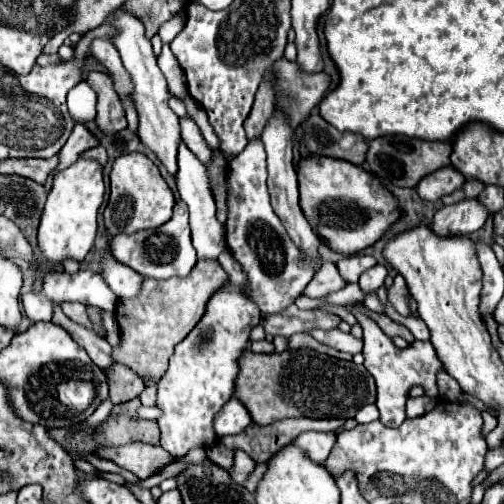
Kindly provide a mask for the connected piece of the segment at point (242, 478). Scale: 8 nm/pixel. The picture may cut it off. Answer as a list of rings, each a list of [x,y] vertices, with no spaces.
[[[237,451],[235,463],[233,463],[233,467],[231,467],[229,475],[233,477],[233,481],[237,481],[237,483],[241,483],[241,485],[243,485],[243,483],[247,481],[247,477],[253,473],[253,469],[255,469],[253,459],[249,459],[249,455],[245,455],[243,451]]]

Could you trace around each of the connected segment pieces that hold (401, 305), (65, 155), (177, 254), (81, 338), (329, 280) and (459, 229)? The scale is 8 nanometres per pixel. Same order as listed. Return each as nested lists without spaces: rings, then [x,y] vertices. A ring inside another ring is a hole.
[[[397,275],[393,287],[389,289],[389,301],[403,317],[415,317],[415,315],[411,315],[411,309],[407,305],[407,297],[409,297],[409,291],[407,291],[405,279],[401,275]]]
[[[77,123],[75,129],[73,129],[73,133],[71,133],[71,137],[69,137],[67,143],[65,143],[65,147],[59,151],[59,165],[57,165],[57,169],[49,175],[49,179],[47,179],[47,183],[45,183],[45,191],[51,191],[53,179],[55,179],[55,175],[57,175],[59,171],[67,169],[71,163],[75,163],[75,161],[79,159],[79,155],[81,155],[85,149],[91,149],[91,147],[95,147],[95,145],[99,145],[99,141],[89,133],[89,129],[87,129],[85,125]]]
[[[177,201],[173,207],[173,217],[157,227],[157,229],[145,229],[137,233],[117,233],[113,235],[109,243],[109,253],[115,257],[115,261],[135,269],[143,277],[153,277],[153,279],[169,279],[169,277],[187,277],[191,269],[197,263],[195,249],[191,245],[189,237],[189,213],[183,201]]]
[[[55,307],[53,323],[61,325],[61,327],[65,327],[69,333],[73,333],[73,339],[87,351],[87,355],[91,357],[91,361],[93,361],[97,367],[101,367],[105,373],[111,371],[111,367],[113,367],[115,361],[113,361],[113,357],[111,357],[111,345],[107,343],[107,339],[97,337],[93,331],[77,325],[77,323],[73,323],[71,319],[65,317],[65,313],[63,313],[59,307]]]
[[[325,263],[325,267],[321,267],[321,271],[305,287],[303,295],[311,297],[311,299],[317,299],[317,297],[323,297],[327,293],[333,293],[333,291],[337,291],[341,287],[345,287],[345,281],[339,275],[337,267],[333,263]]]
[[[461,201],[455,205],[445,205],[435,211],[431,221],[431,231],[439,237],[457,237],[471,235],[483,227],[487,219],[487,209],[479,201]]]

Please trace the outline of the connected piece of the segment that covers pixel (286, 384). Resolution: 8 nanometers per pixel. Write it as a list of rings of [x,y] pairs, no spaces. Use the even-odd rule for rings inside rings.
[[[287,349],[283,353],[243,351],[233,397],[245,405],[253,423],[269,425],[289,417],[351,419],[363,405],[377,399],[375,379],[353,361],[333,359],[313,349]]]

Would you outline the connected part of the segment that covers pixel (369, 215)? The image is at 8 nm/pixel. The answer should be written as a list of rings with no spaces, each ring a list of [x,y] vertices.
[[[311,155],[311,157],[301,159],[297,167],[297,177],[299,177],[301,209],[305,211],[305,217],[309,219],[309,225],[313,227],[313,231],[319,237],[323,237],[333,251],[339,251],[345,255],[359,253],[365,247],[377,243],[401,217],[397,197],[375,175],[365,171],[361,165],[353,165],[341,159],[313,159]]]

